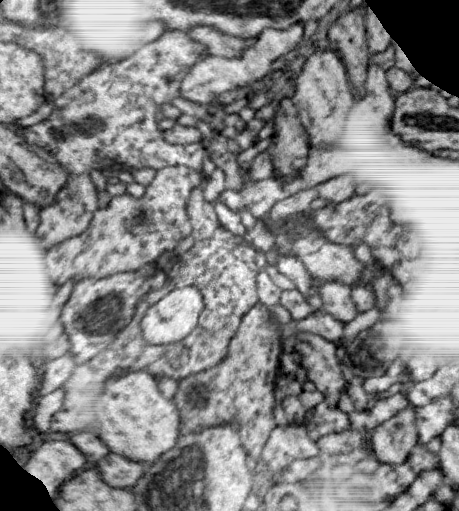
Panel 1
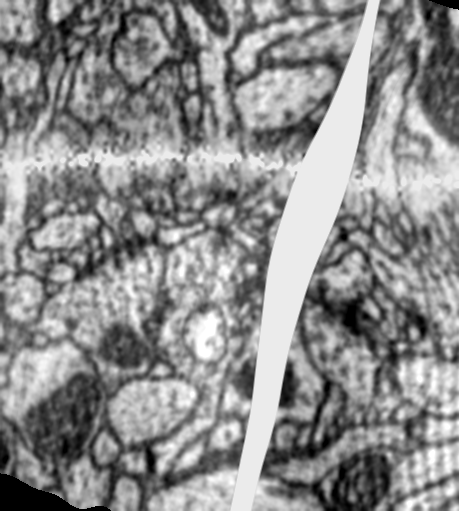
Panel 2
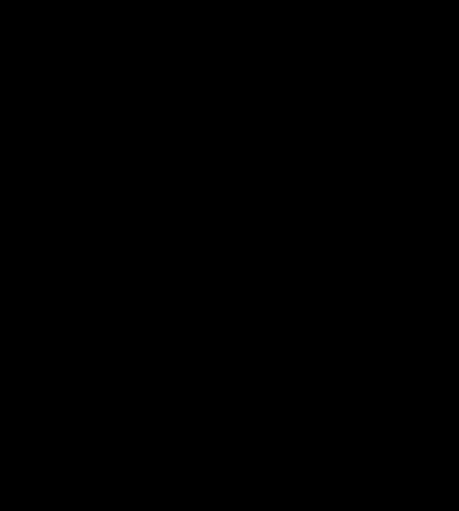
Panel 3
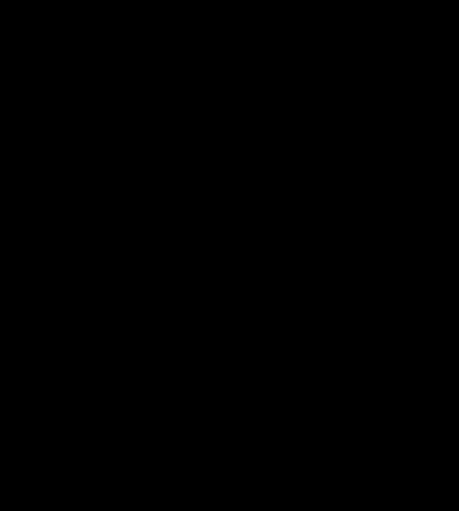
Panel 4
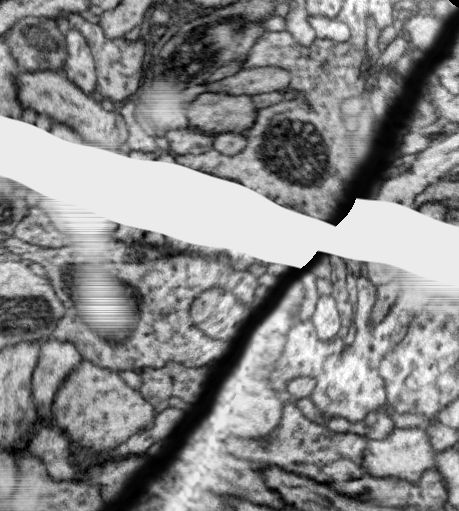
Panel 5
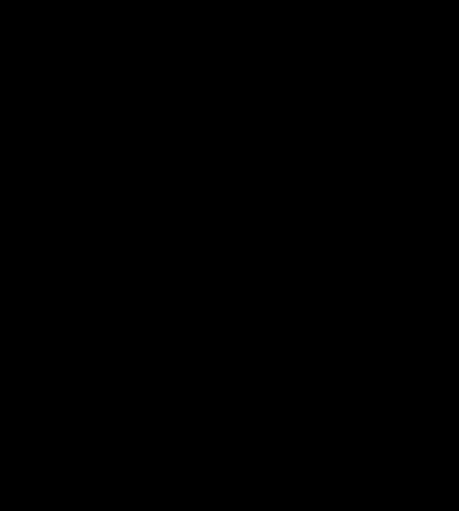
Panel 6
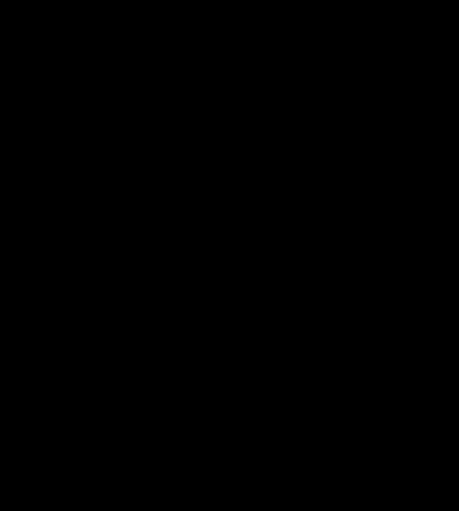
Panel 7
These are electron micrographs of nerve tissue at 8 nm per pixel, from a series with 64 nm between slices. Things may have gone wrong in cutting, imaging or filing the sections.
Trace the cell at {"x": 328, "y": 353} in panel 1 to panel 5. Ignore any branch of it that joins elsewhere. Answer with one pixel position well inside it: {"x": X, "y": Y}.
{"x": 89, "y": 118}

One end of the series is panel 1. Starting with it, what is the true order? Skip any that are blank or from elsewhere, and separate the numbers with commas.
1, 2, 5

